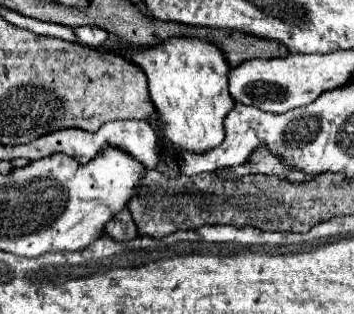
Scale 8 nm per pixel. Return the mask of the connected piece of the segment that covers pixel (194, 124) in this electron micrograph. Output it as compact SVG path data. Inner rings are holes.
M167 39L145 51L123 51L141 65L149 79L149 95L157 111L157 129L177 151L207 153L225 139L225 117L235 101L227 89L229 65L223 53L199 39Z

